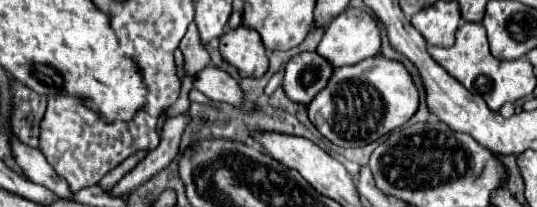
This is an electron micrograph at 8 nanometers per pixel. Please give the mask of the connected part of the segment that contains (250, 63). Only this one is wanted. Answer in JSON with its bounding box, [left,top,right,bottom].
[220,26,268,78]

